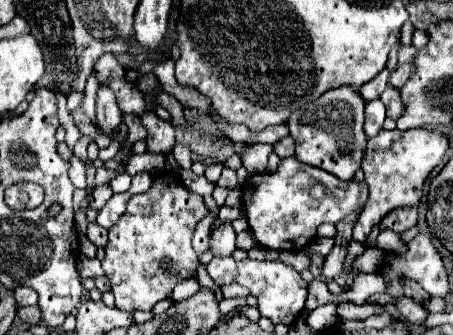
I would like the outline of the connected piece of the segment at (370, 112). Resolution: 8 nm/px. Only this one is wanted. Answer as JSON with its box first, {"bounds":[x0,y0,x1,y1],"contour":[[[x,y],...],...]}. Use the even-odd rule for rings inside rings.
{"bounds":[365,100,385,138],"contour":[[[371,100],[365,106],[365,134],[367,138],[377,136],[377,132],[383,128],[385,120],[385,104],[381,100]]]}

